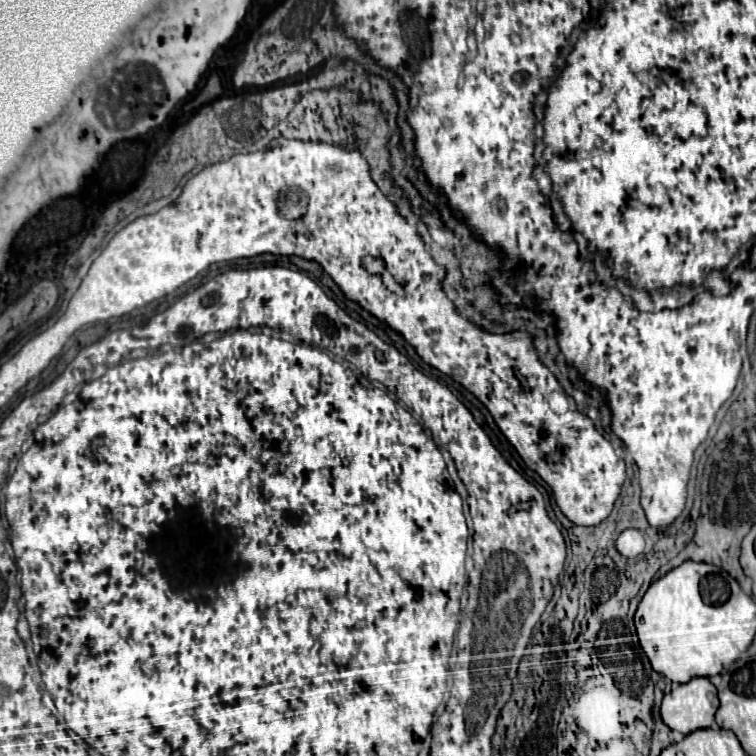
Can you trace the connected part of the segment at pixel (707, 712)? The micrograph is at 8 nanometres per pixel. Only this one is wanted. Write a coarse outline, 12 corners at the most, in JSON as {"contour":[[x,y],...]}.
{"contour":[[693,678],[665,694],[661,718],[691,734],[711,728],[717,688]]}

